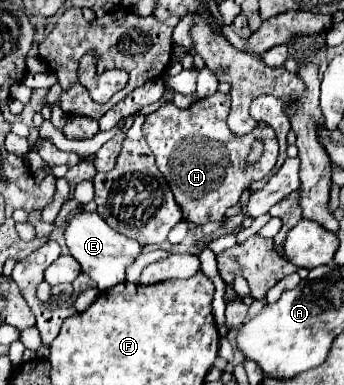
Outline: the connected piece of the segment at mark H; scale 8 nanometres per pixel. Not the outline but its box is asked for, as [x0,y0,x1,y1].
[143,92,279,224]

